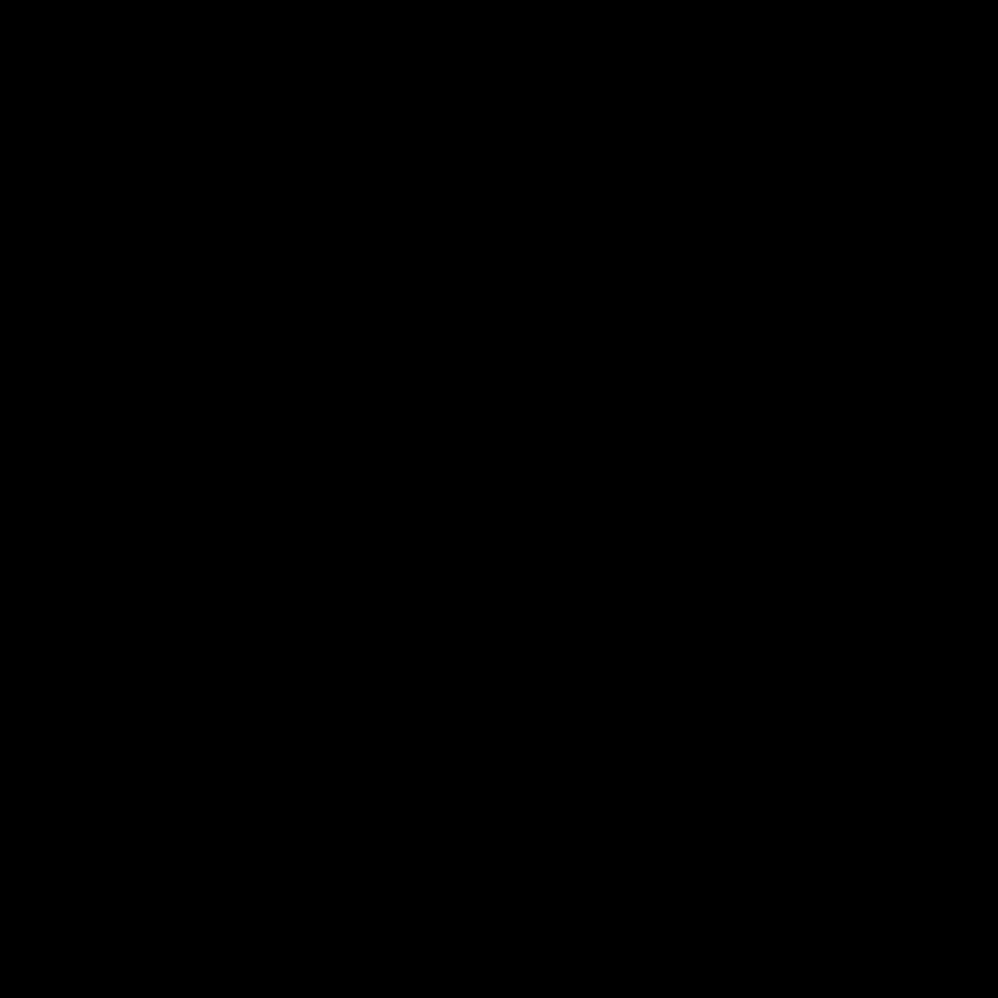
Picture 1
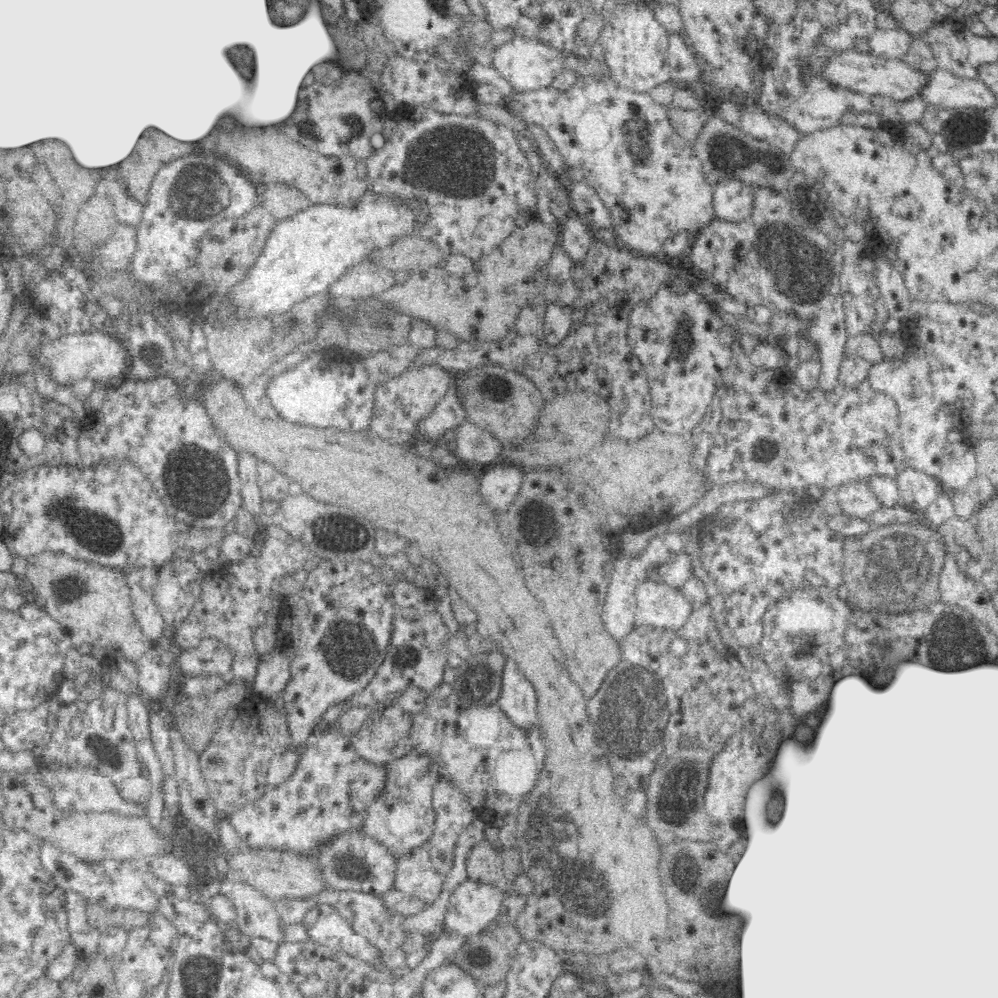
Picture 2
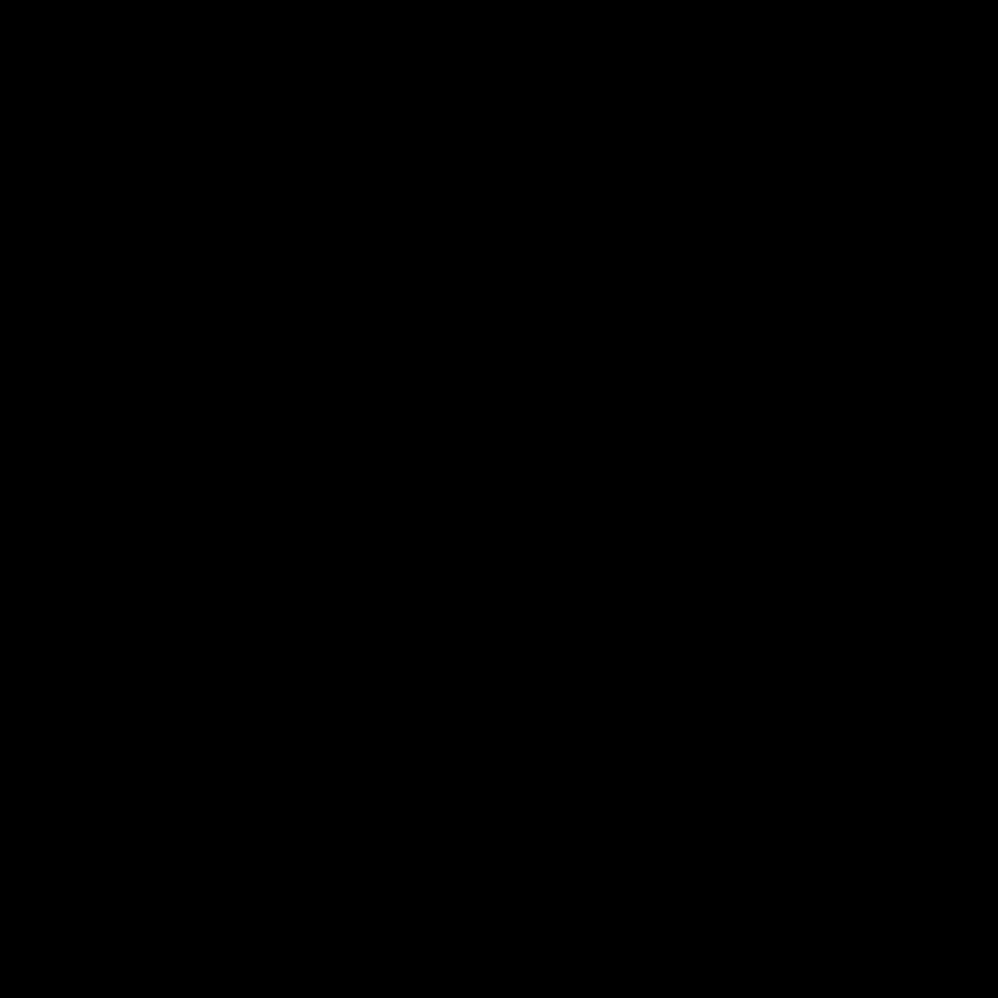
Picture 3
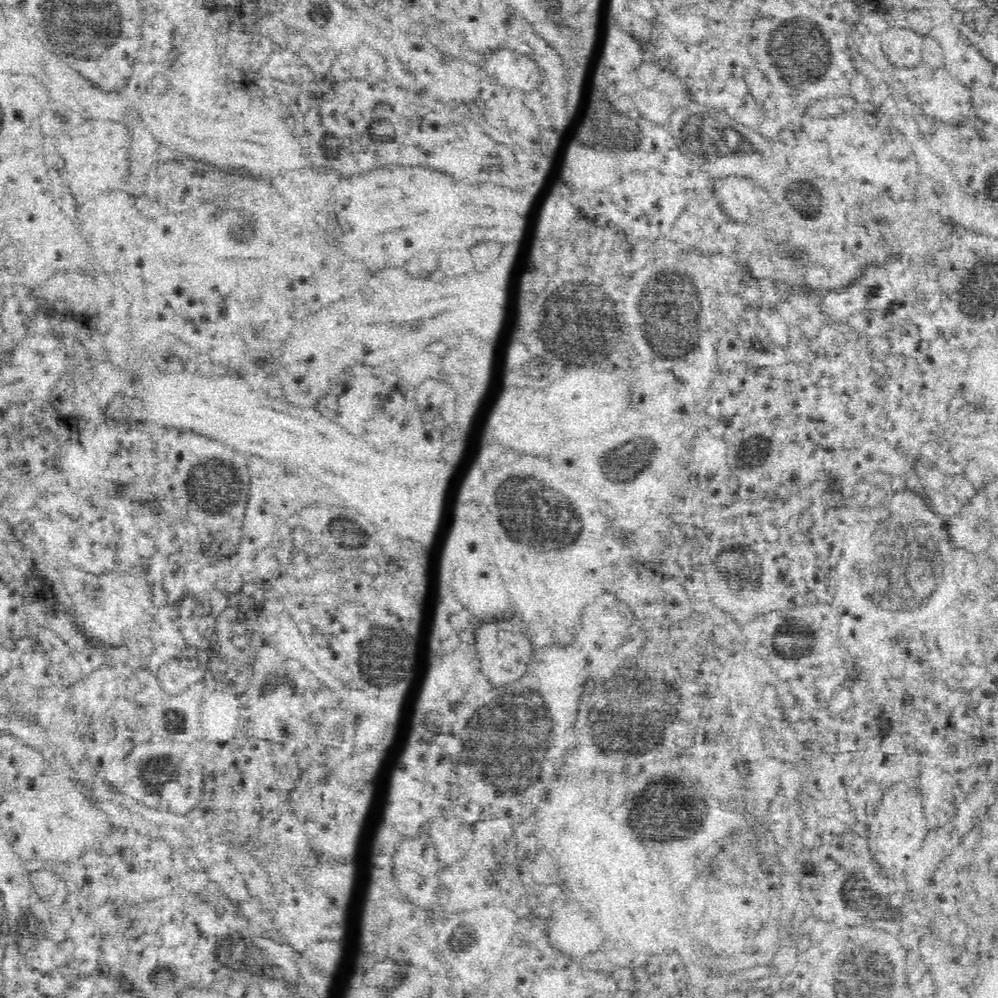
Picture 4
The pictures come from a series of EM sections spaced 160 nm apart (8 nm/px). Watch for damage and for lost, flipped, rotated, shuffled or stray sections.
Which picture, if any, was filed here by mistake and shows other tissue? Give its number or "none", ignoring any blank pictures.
none

